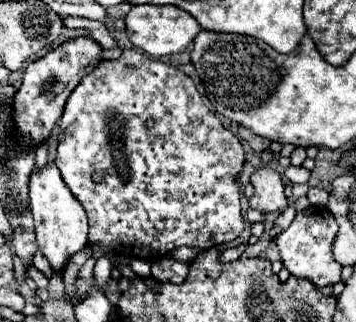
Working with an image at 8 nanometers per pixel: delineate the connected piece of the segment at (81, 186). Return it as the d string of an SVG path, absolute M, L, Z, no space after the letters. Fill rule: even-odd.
M129 49L123 51L119 59L115 61L101 61L93 73L89 73L87 77L83 77L83 81L75 87L75 91L69 95L67 103L65 103L65 111L63 117L59 121L59 147L57 147L57 169L61 171L61 177L65 181L65 185L69 187L69 191L75 195L75 199L85 207L87 217L89 217L89 245L101 245L103 249L109 249L121 257L127 259L159 259L169 255L173 249L187 245L187 247L197 247L197 249L209 249L221 243L229 243L235 237L241 235L243 231L243 215L239 215L239 185L237 185L237 177L241 175L243 169L243 161L245 161L245 151L241 141L221 125L221 121L215 117L213 111L207 109L207 105L203 103L201 95L197 93L195 83L177 67L161 63L157 59L151 59L149 55L145 55L143 51L137 49ZM95 171L103 171L103 181L95 183L91 179L91 175Z

